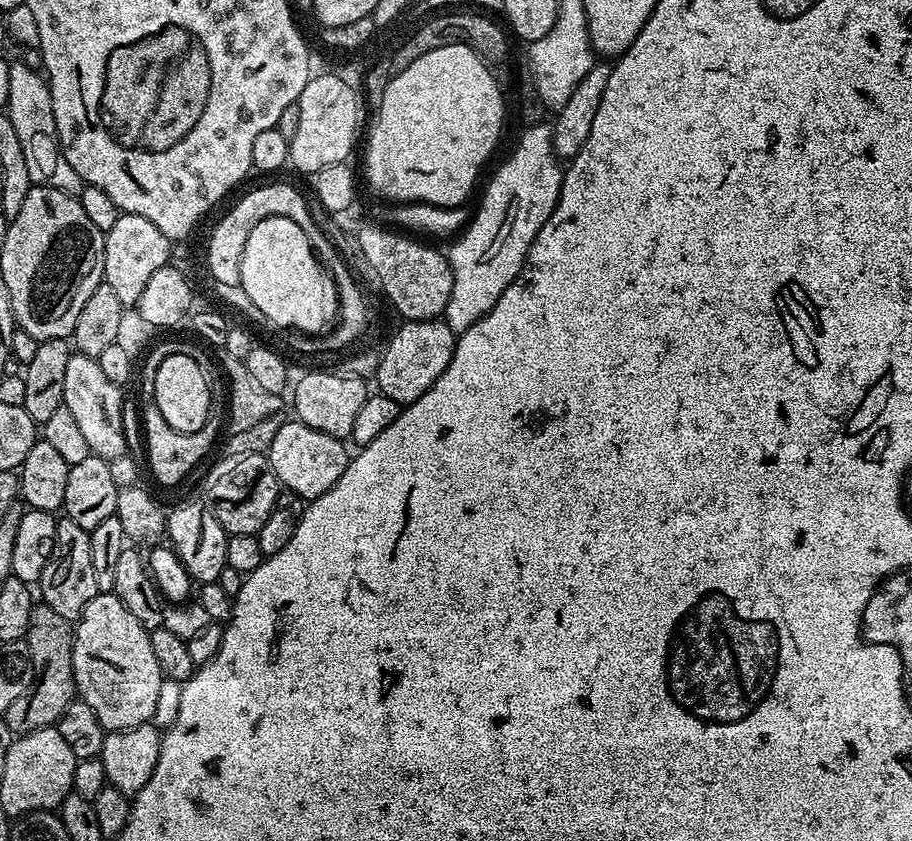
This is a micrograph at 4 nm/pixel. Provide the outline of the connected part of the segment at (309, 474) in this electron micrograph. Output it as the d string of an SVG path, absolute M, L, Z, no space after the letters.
M288 418L283 421L266 455L281 485L287 491L289 488L294 495L301 496L304 502L311 502L326 494L326 490L342 478L350 459L347 447L349 445L339 436L322 434L322 430L314 430L301 420Z

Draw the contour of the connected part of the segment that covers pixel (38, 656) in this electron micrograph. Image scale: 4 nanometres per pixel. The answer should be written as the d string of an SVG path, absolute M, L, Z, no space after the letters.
M43 602L33 603L30 610L30 626L26 637L26 655L32 662L33 673L38 674L32 681L28 695L13 699L12 705L2 718L14 734L33 732L39 728L50 728L60 719L60 715L77 699L76 679L72 673L73 621L62 618L55 610L50 610Z

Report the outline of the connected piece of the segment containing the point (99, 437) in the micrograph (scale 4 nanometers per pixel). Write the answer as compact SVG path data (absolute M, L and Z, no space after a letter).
M79 354L69 355L66 362L66 382L64 383L64 403L63 407L74 414L78 422L78 427L82 429L82 434L86 437L86 446L90 446L93 456L101 456L103 460L113 460L125 455L128 440L124 437L124 400L120 397L121 385L110 382L106 374L102 374L102 366L99 359L94 356L82 356Z

